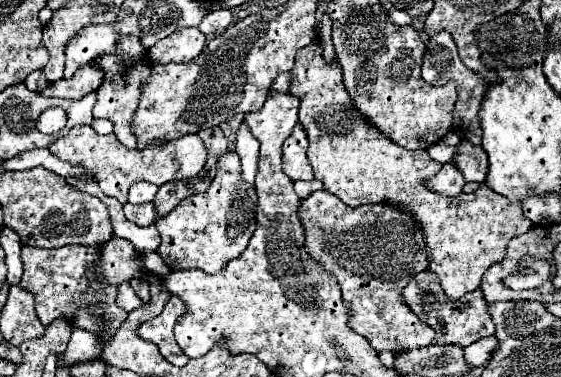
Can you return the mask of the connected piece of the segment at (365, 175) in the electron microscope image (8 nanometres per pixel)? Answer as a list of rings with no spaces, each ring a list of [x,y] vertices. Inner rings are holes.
[[[316,38],[306,48],[300,48],[296,54],[296,62],[292,68],[292,86],[290,92],[300,98],[300,114],[298,122],[304,126],[308,134],[308,160],[314,170],[314,178],[324,182],[324,190],[338,196],[348,206],[364,206],[364,204],[392,204],[398,210],[406,212],[410,218],[414,218],[426,240],[426,254],[428,254],[428,272],[434,272],[440,278],[440,284],[446,295],[457,300],[464,294],[480,287],[484,272],[506,254],[506,244],[512,236],[522,234],[532,228],[532,222],[522,214],[520,202],[510,202],[508,198],[502,198],[500,194],[492,192],[486,184],[478,188],[478,192],[466,194],[461,192],[457,196],[444,196],[438,192],[432,192],[426,186],[426,180],[432,178],[442,164],[432,160],[428,152],[416,152],[396,146],[394,142],[388,142],[384,134],[378,130],[372,130],[356,110],[352,110],[352,102],[348,102],[346,90],[342,86],[342,74],[338,62],[326,64],[322,60],[322,46]]]

